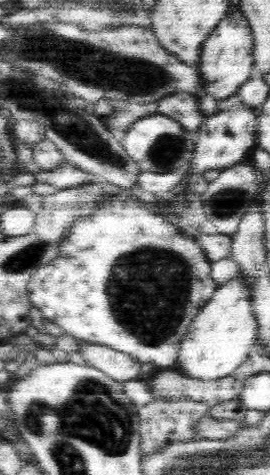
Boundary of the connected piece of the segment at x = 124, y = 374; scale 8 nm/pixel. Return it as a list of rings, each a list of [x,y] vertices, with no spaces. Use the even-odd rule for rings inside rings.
[[[80,341],[83,350],[80,360],[90,366],[100,369],[115,381],[133,381],[139,379],[141,372],[140,361],[130,355],[118,352],[116,349],[101,344],[85,344]]]

